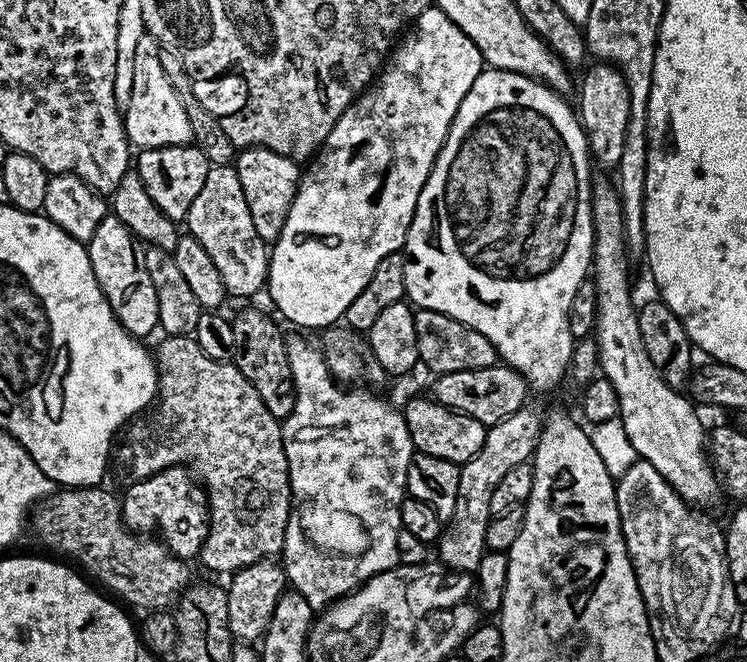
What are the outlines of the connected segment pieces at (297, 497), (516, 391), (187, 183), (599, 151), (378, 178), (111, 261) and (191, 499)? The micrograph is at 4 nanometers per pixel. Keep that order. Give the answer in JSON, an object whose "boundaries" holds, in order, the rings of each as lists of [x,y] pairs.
{"boundaries":[[[[289,335],[286,340],[288,346],[288,361],[292,371],[292,386],[296,389],[296,401],[294,410],[282,421],[280,433],[284,439],[284,449],[286,450],[286,462],[288,463],[288,477],[290,478],[290,490],[292,491],[292,513],[286,526],[286,538],[284,539],[284,550],[282,553],[282,563],[284,573],[288,575],[289,585],[314,610],[323,610],[340,597],[353,592],[355,588],[365,584],[372,576],[382,574],[386,570],[395,568],[398,563],[398,534],[400,533],[400,504],[404,500],[407,489],[408,467],[412,462],[414,449],[410,430],[404,421],[403,411],[399,407],[391,408],[380,396],[375,396],[375,391],[364,386],[341,386],[334,379],[332,371],[328,369],[328,363],[324,360],[323,351],[312,344],[307,344],[300,336]]],[[[497,362],[482,370],[454,370],[441,372],[435,377],[431,395],[442,406],[455,412],[466,414],[486,426],[510,418],[519,408],[525,407],[524,400],[530,395],[530,389],[517,368],[510,368],[503,362]]],[[[195,143],[142,148],[134,156],[134,171],[142,178],[146,194],[154,198],[158,210],[162,210],[166,218],[177,222],[187,221],[190,205],[193,204],[194,198],[198,198],[198,190],[202,190],[202,182],[206,182],[209,167],[206,154],[202,154],[202,150],[198,150]]],[[[603,62],[593,63],[593,68],[585,74],[584,77],[579,77],[578,80],[578,92],[580,88],[580,108],[578,104],[578,115],[580,118],[580,124],[584,127],[584,137],[588,140],[588,151],[591,154],[591,157],[596,161],[596,159],[608,170],[615,169],[618,158],[622,158],[622,142],[626,142],[626,126],[630,122],[630,90],[626,86],[626,78],[622,78],[622,74],[616,68],[613,68],[611,64],[605,64]]],[[[425,8],[410,31],[408,37],[405,35],[395,45],[375,83],[361,92],[342,118],[334,122],[334,130],[330,130],[323,149],[303,169],[286,226],[271,245],[266,293],[276,303],[277,310],[300,328],[333,327],[350,302],[362,294],[362,286],[370,282],[370,274],[378,270],[378,262],[386,254],[403,249],[418,194],[422,194],[422,186],[426,186],[426,178],[446,142],[454,114],[470,86],[474,86],[474,78],[485,71],[478,46],[446,18],[441,8]]],[[[107,215],[98,222],[98,230],[86,242],[90,266],[94,270],[94,278],[118,322],[131,336],[145,338],[158,328],[158,294],[154,294],[154,282],[150,282],[150,274],[146,271],[145,245],[137,240],[135,234],[127,228],[117,216]]],[[[184,466],[164,468],[153,476],[147,476],[145,480],[132,480],[129,485],[124,496],[122,495],[122,511],[126,527],[141,534],[158,534],[159,539],[163,540],[165,546],[180,560],[188,562],[191,561],[191,556],[192,559],[199,557],[200,547],[208,537],[208,494],[194,479],[193,473]]]]}

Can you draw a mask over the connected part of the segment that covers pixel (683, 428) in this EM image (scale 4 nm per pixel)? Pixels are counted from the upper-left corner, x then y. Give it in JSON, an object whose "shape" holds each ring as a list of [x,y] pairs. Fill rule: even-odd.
{"shape":[[[597,179],[592,185],[592,238],[598,294],[594,329],[600,356],[598,368],[620,399],[618,419],[639,459],[650,462],[682,499],[693,505],[708,504],[716,491],[721,491],[722,484],[706,451],[706,428],[696,417],[693,401],[683,391],[670,387],[654,370],[654,362],[650,362],[650,354],[642,346],[642,334],[638,334],[638,308],[635,303],[632,305],[632,292],[628,289],[630,253],[624,242],[624,219],[615,183]]]}

